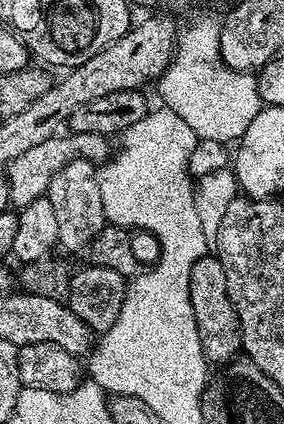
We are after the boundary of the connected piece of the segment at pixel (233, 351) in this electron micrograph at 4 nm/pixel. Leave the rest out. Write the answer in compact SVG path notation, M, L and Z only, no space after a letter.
M207 255L198 260L192 267L188 295L196 319L196 331L200 335L200 347L207 362L221 367L237 358L242 349L242 328L240 319L232 307L228 295L228 279L224 279L224 267L217 256Z

